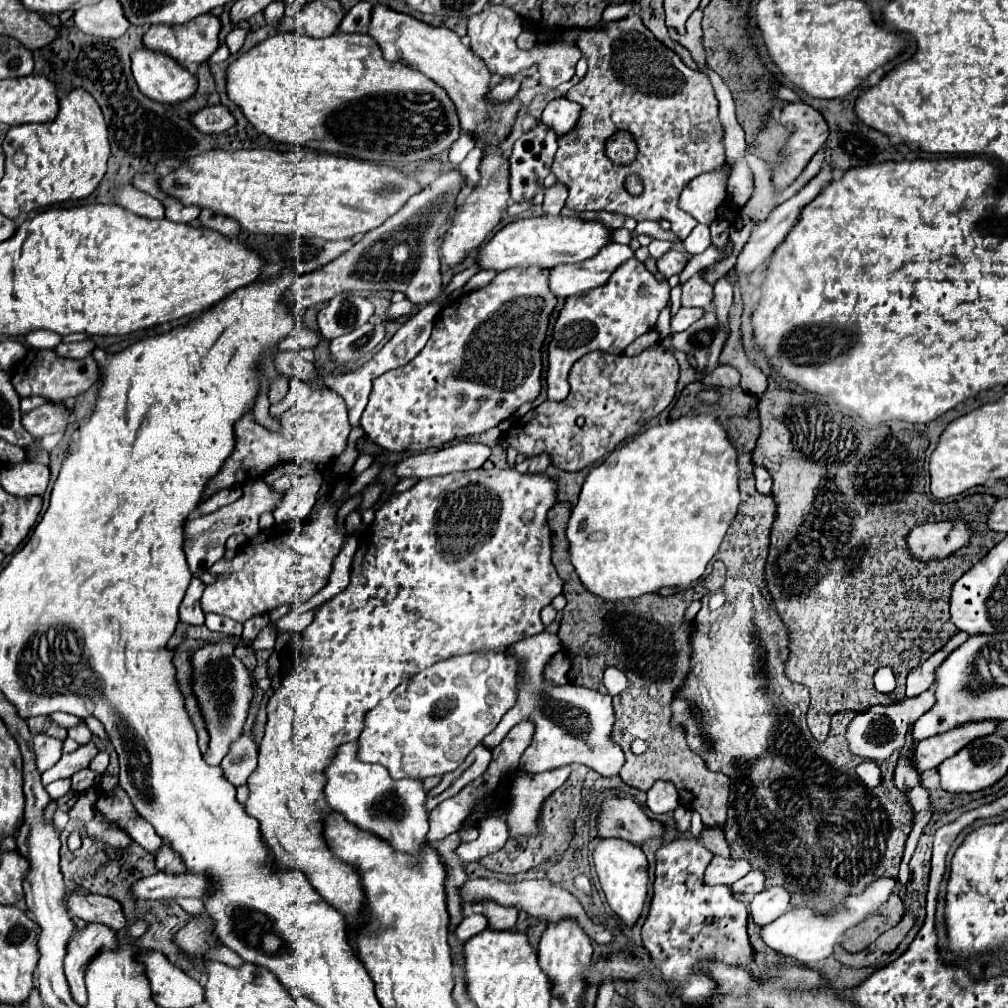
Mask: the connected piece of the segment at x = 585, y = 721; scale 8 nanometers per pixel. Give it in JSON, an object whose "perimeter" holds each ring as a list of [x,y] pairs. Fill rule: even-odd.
{"perimeter":[[[539,633],[535,637],[527,637],[519,643],[515,643],[511,649],[513,653],[523,661],[519,671],[519,701],[515,703],[515,709],[507,711],[503,721],[483,739],[483,745],[487,749],[495,749],[509,729],[517,725],[523,719],[529,719],[535,723],[535,737],[533,743],[525,749],[521,757],[521,769],[529,773],[541,773],[551,771],[563,765],[581,763],[589,769],[601,773],[601,775],[618,775],[625,762],[625,756],[621,747],[611,739],[615,715],[611,705],[611,695],[601,695],[599,691],[587,689],[587,687],[549,687],[543,681],[543,665],[561,649],[561,641],[557,635],[551,633]]]}

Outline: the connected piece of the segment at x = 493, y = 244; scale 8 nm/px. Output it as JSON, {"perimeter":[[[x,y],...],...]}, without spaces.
{"perimeter":[[[543,215],[531,219],[517,219],[505,225],[491,241],[479,251],[479,261],[483,269],[509,269],[509,267],[527,267],[543,265],[553,269],[563,263],[579,263],[589,257],[595,257],[605,245],[611,243],[611,229],[599,221],[583,221],[579,217],[563,215]]]}

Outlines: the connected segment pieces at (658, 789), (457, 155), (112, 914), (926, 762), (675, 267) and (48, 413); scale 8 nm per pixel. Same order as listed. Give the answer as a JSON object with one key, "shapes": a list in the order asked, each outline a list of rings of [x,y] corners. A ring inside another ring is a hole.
{"shapes":[[[[657,781],[647,793],[647,805],[653,813],[669,813],[679,807],[679,795],[673,783]]],[[[463,135],[463,137],[461,137],[461,143],[455,143],[455,145],[451,147],[448,155],[449,161],[451,161],[453,165],[459,165],[471,149],[473,149],[473,139],[471,139],[469,135]]],[[[77,889],[75,893],[67,893],[65,907],[87,923],[91,921],[103,923],[113,931],[119,931],[125,927],[125,915],[121,905],[109,897],[101,897],[101,895],[93,895]]],[[[975,721],[975,723],[965,723],[941,735],[933,735],[929,739],[919,741],[915,749],[917,769],[925,771],[925,769],[933,769],[941,765],[947,757],[953,757],[959,749],[963,749],[971,741],[993,735],[995,729],[997,729],[995,721]]],[[[671,251],[671,253],[667,253],[667,257],[657,261],[657,271],[665,279],[669,279],[671,275],[681,275],[685,265],[687,265],[687,257],[683,253],[679,253],[679,251]]],[[[49,403],[37,409],[31,409],[29,413],[21,415],[21,425],[33,435],[33,437],[45,437],[49,433],[63,431],[67,425],[69,407],[59,403]]]]}

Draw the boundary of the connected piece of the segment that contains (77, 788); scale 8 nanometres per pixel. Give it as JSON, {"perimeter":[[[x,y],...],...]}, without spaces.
{"perimeter":[[[90,768],[82,769],[71,777],[71,788],[75,792],[81,793],[83,791],[86,791],[90,787],[95,786],[99,780],[99,777],[100,775]]]}

